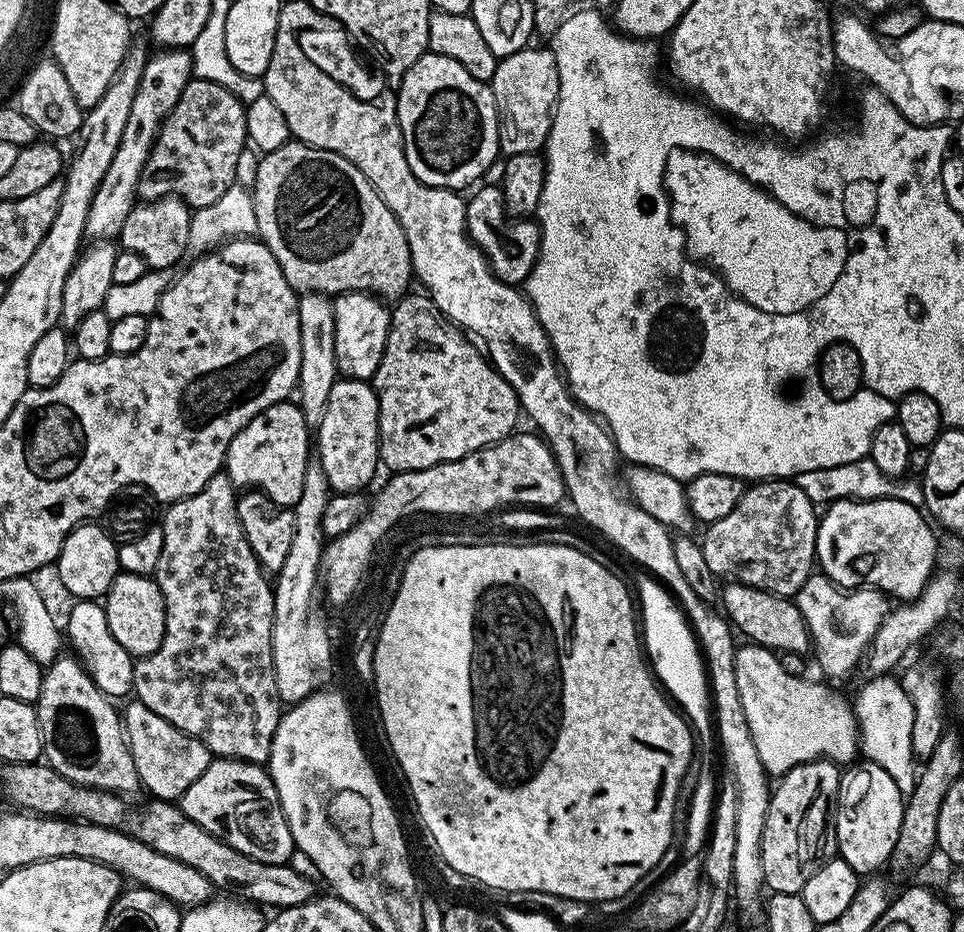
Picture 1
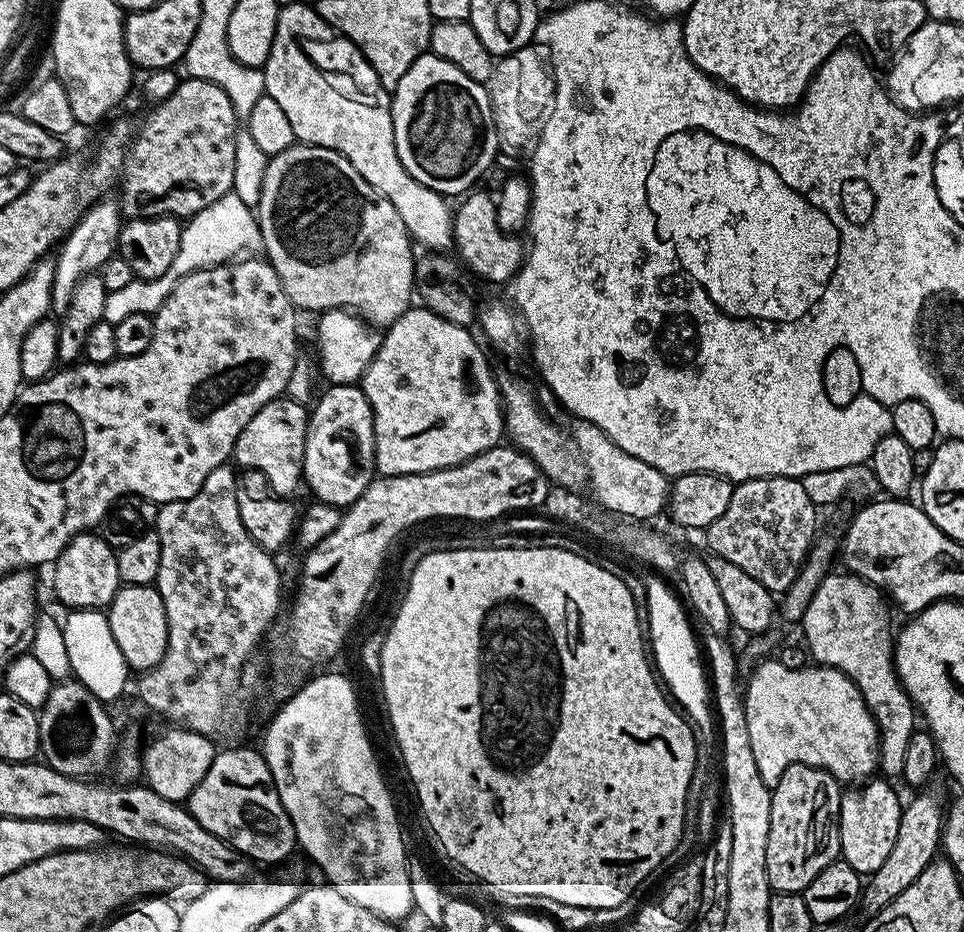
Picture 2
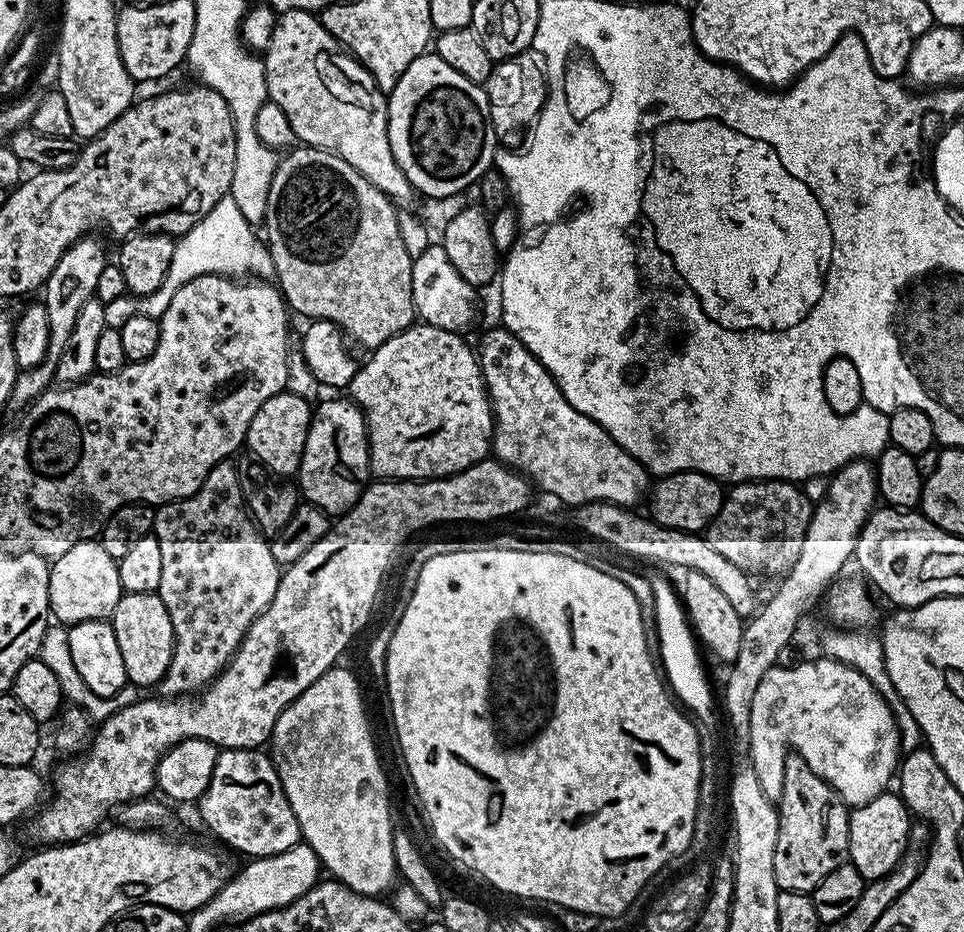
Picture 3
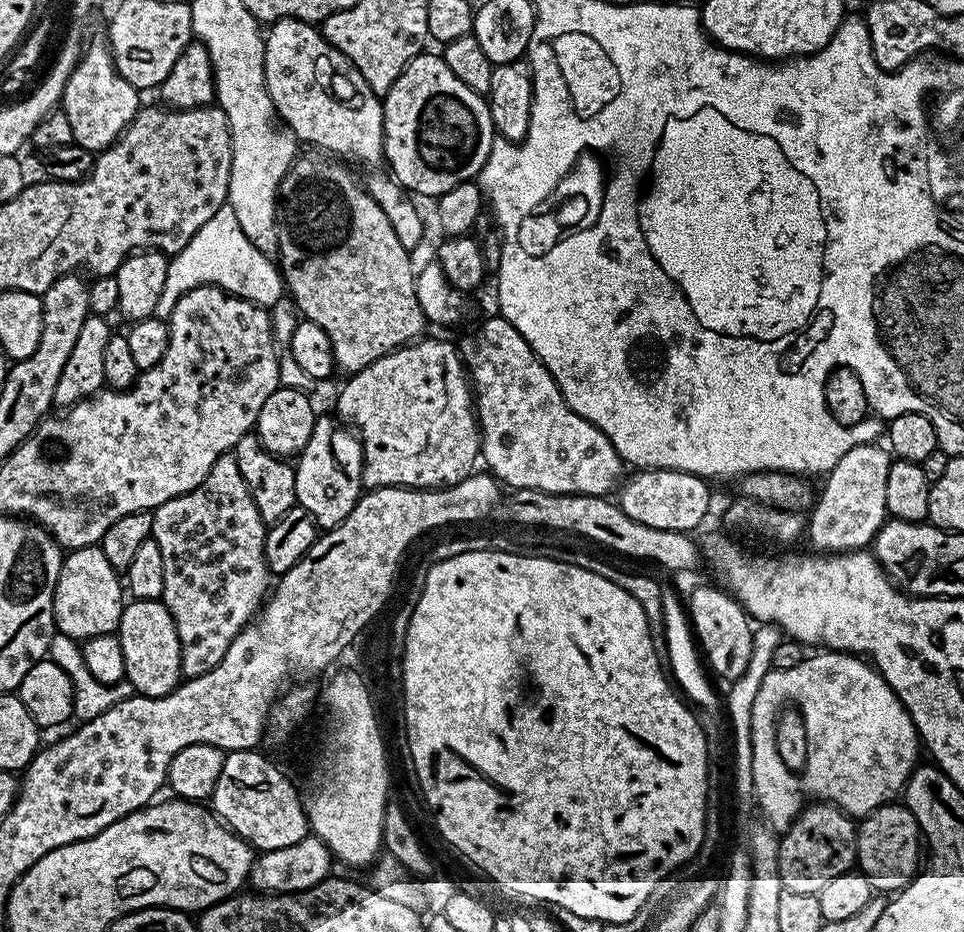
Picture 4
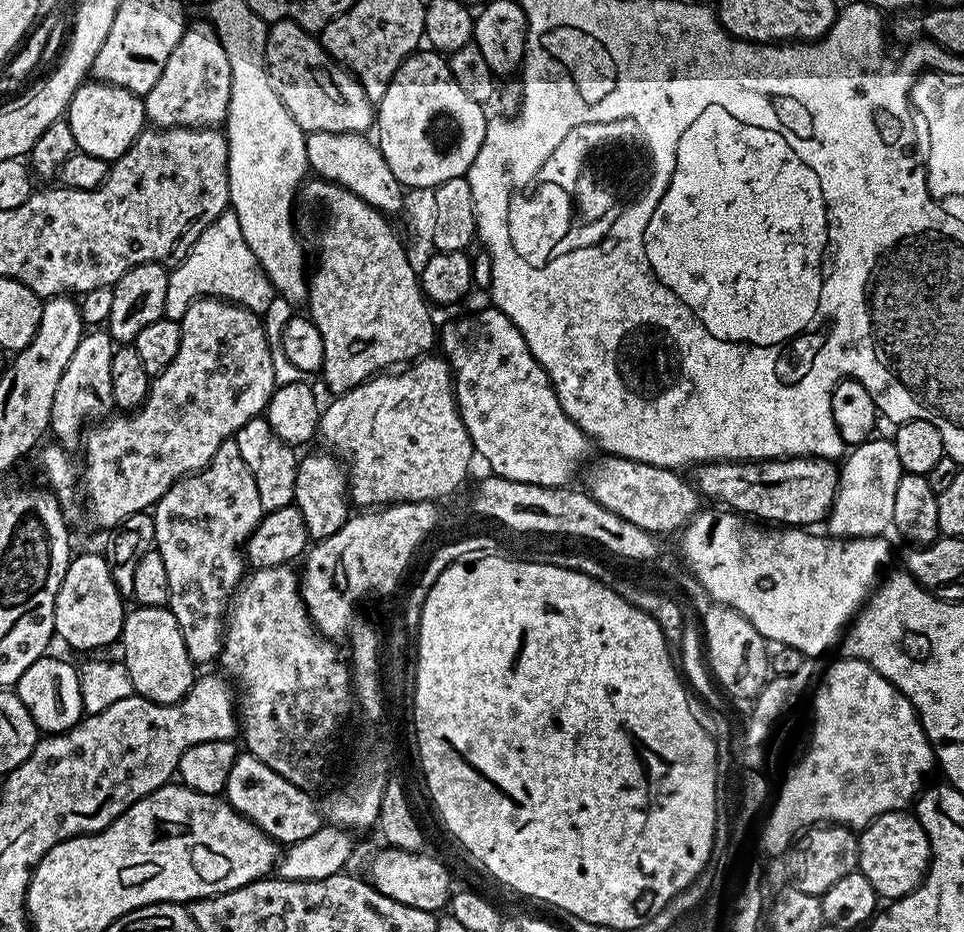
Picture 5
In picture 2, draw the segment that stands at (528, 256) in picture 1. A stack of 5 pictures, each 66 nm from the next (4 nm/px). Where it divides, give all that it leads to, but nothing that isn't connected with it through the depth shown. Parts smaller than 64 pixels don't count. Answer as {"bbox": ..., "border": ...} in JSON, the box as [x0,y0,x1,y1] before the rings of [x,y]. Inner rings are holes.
{"bbox":[452,192,526,285],"border":[[[468,192],[466,202],[455,206],[452,218],[452,243],[454,252],[460,255],[459,263],[469,268],[476,276],[492,284],[507,285],[520,271],[526,255],[525,245],[520,245],[515,235],[508,235],[498,226],[496,200],[491,192]]]}

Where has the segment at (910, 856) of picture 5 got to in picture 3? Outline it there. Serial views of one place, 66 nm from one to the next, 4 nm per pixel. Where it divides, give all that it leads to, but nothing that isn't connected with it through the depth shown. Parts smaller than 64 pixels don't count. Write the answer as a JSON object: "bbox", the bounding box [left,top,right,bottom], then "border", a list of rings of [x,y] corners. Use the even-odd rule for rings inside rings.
{"bbox":[848,790,910,881],"border":[[[885,790],[881,796],[878,796],[866,802],[865,804],[853,807],[848,817],[848,860],[856,867],[858,874],[862,874],[864,881],[877,880],[883,876],[889,876],[893,870],[900,864],[900,860],[903,858],[904,853],[908,851],[910,845],[908,843],[908,829],[910,827],[910,813],[908,808],[904,804],[904,801],[900,799],[899,795],[895,791]]]}

